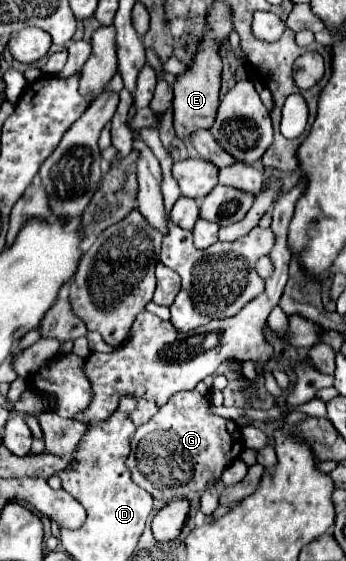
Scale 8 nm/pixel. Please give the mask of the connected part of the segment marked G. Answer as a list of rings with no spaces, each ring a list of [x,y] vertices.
[[[201,382],[195,390],[179,392],[171,396],[171,400],[141,428],[135,430],[131,438],[131,454],[127,458],[127,468],[131,472],[131,480],[145,488],[155,500],[171,502],[177,498],[189,498],[191,494],[203,494],[207,486],[221,482],[221,472],[241,456],[243,452],[243,436],[237,424],[215,416],[209,412],[209,388]]]

